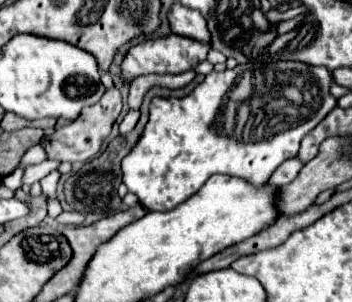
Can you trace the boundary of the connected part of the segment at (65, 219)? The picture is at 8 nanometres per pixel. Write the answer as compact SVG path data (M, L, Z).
M75 210L63 211L57 218L57 222L63 225L73 225L77 226L78 224L83 223L84 214L77 212Z

